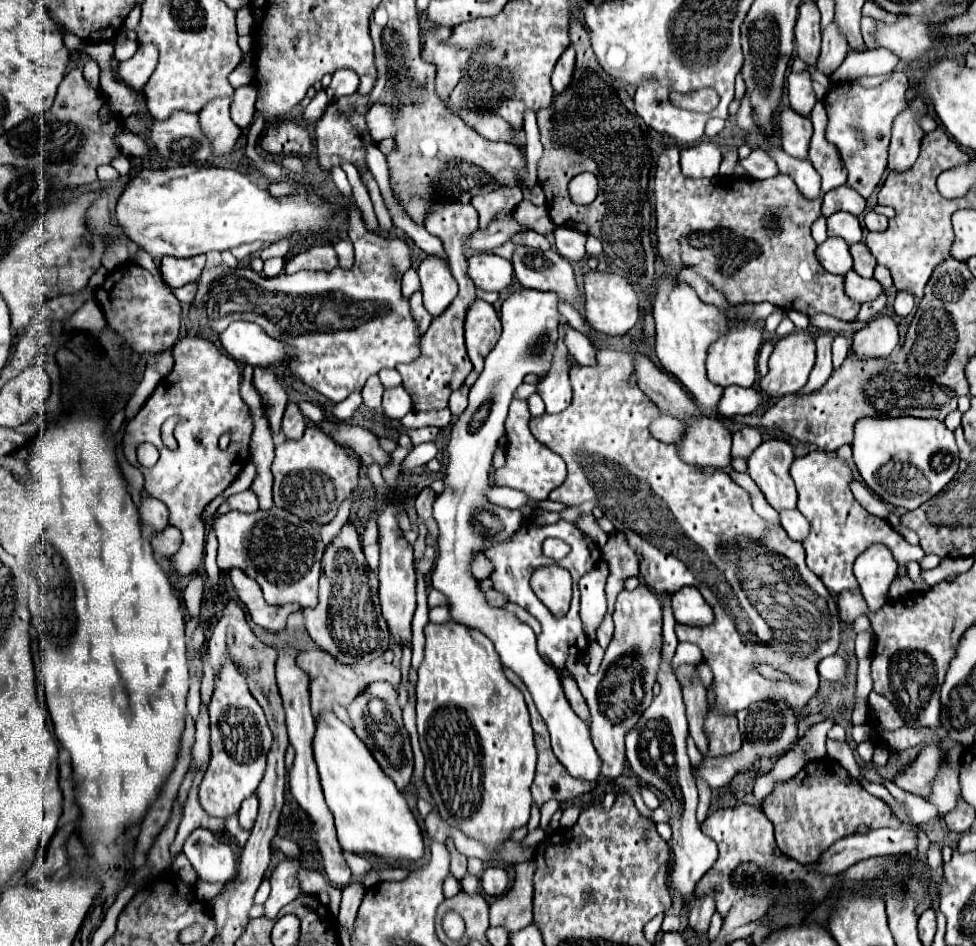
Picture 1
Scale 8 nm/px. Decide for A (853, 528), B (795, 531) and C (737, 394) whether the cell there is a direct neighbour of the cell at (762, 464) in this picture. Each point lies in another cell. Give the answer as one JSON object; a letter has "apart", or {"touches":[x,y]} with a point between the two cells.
{"A":{"touches":[794,482]},"B":{"touches":[786,508]},"C":"apart"}

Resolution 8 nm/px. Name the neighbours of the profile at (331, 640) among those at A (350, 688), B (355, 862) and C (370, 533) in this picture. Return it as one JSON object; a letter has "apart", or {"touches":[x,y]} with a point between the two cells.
{"A":{"touches":[342,661]},"B":"apart","C":{"touches":[360,541]}}

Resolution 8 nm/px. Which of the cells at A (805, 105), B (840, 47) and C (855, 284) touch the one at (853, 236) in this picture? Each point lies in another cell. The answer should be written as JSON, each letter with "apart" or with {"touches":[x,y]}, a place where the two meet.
{"A":"apart","B":"apart","C":"apart"}

